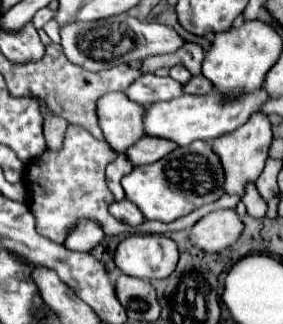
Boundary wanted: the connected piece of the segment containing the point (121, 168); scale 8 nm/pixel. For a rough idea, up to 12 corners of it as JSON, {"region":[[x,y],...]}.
{"region":[[124,153],[106,167],[108,189],[116,201],[122,201],[124,189],[120,179],[132,171]]}

